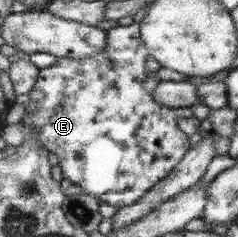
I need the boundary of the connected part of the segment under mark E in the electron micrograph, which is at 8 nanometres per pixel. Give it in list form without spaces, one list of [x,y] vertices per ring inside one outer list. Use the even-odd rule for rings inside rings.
[[[133,22],[131,25],[125,27],[117,26],[115,28],[107,30],[107,45],[104,52],[100,54],[85,58],[58,58],[55,64],[52,64],[46,68],[41,68],[40,75],[37,77],[35,87],[29,94],[29,103],[25,106],[24,121],[28,125],[34,125],[38,129],[38,140],[54,153],[59,159],[60,169],[65,179],[75,185],[79,185],[84,193],[92,195],[93,197],[99,198],[102,202],[112,205],[117,210],[122,207],[127,207],[137,203],[145,194],[151,189],[154,189],[162,179],[165,179],[174,169],[182,162],[182,159],[186,157],[187,152],[192,148],[189,143],[189,135],[183,132],[183,129],[179,127],[179,119],[181,117],[196,117],[194,111],[190,108],[180,107],[172,108],[167,107],[167,104],[159,103],[155,99],[153,91],[147,91],[145,89],[145,79],[147,79],[147,57],[149,57],[150,51],[146,46],[146,41],[142,37],[142,27],[140,23]]]

